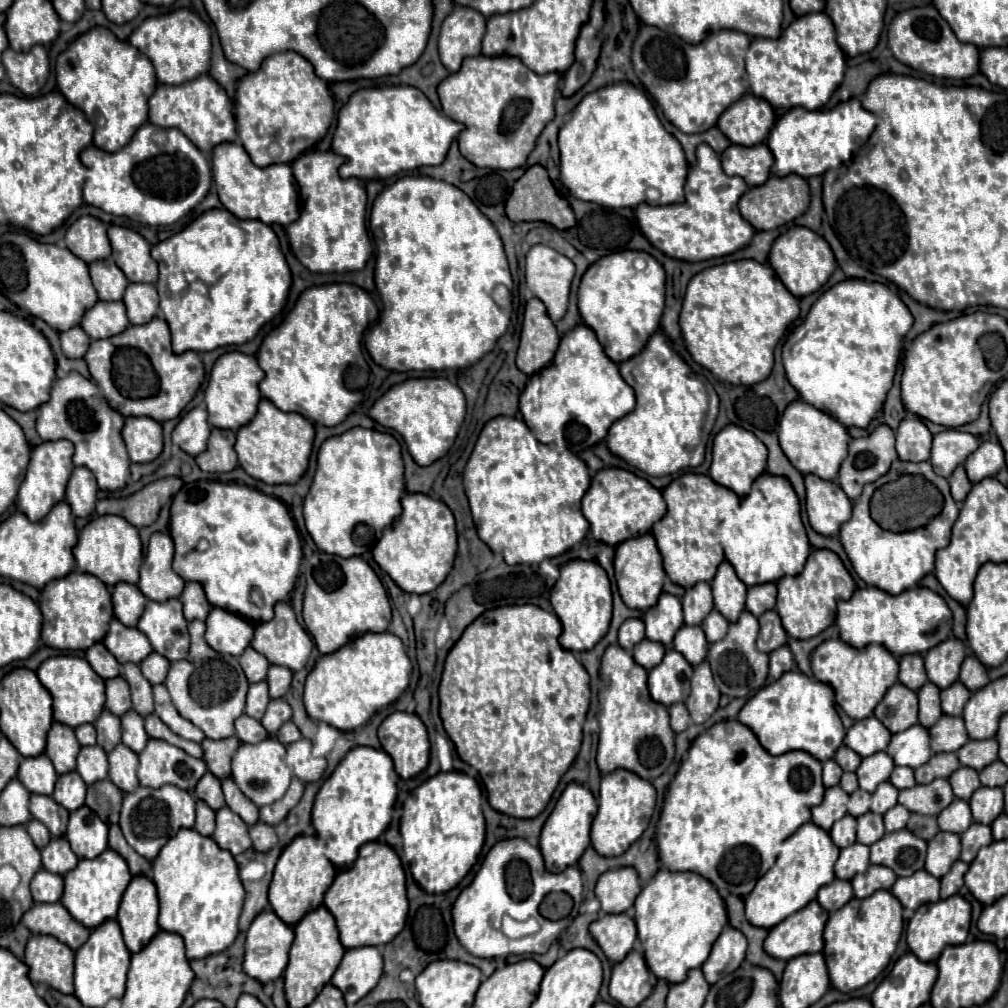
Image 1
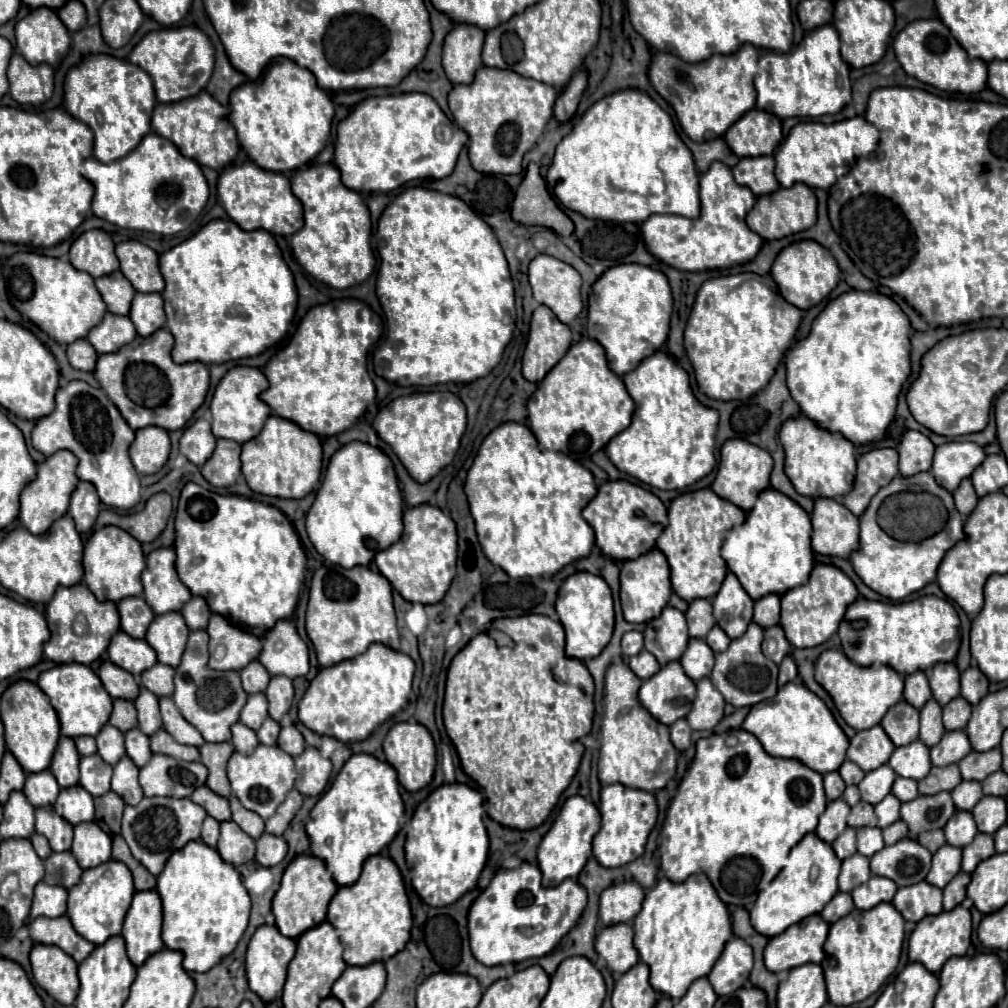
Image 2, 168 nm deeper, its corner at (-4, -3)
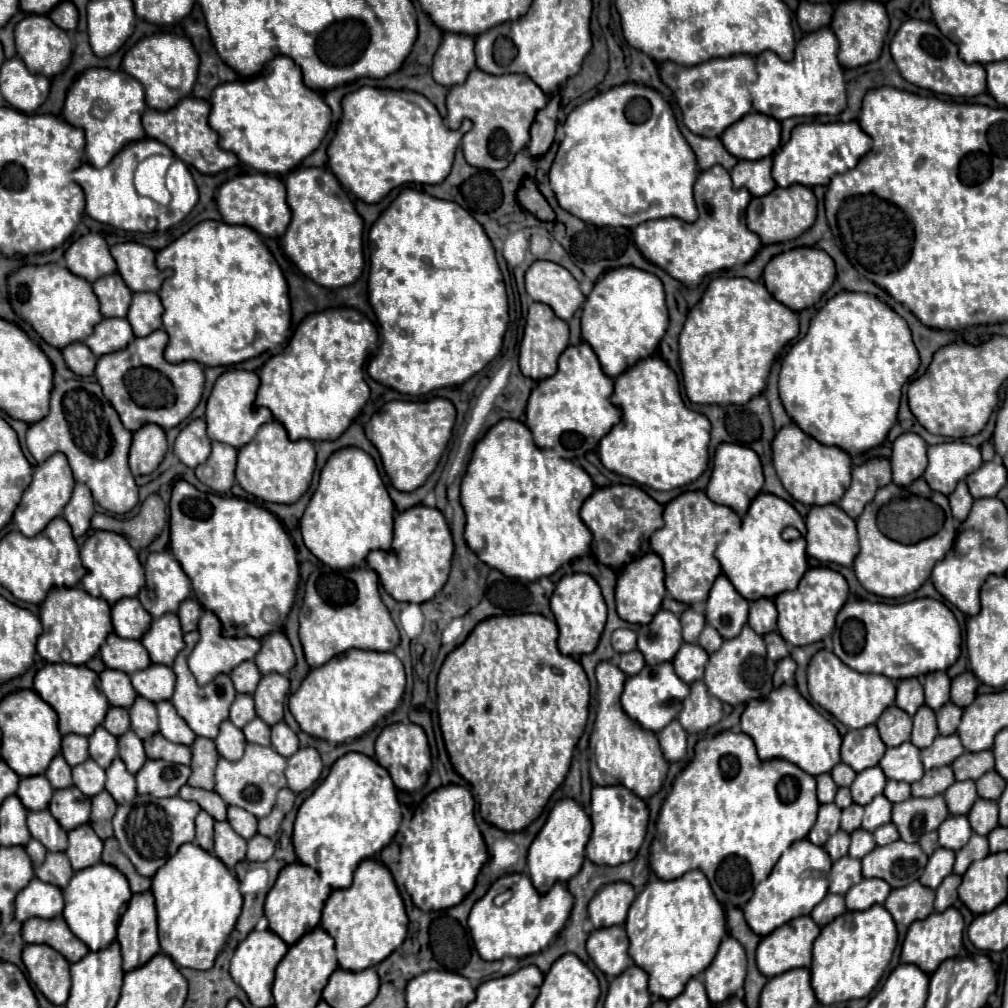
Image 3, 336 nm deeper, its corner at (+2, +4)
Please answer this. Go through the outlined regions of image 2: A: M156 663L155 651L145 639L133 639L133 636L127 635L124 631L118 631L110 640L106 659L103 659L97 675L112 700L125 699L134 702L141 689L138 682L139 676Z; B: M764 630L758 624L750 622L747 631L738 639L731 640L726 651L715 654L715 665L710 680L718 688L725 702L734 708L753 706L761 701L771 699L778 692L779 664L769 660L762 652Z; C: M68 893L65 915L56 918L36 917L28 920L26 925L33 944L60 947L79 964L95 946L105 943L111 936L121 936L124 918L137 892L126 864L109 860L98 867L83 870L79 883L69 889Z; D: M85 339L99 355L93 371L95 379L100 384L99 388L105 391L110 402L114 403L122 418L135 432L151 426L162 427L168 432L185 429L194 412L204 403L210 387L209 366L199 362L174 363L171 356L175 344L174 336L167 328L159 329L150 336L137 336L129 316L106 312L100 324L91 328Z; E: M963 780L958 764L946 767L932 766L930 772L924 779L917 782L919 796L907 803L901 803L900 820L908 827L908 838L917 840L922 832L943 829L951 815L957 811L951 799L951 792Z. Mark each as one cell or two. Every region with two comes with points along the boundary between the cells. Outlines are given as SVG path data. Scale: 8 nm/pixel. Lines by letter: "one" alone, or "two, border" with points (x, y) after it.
A: two, border (106, 659), (127, 670), (137, 679)
B: one
C: two, border (65, 915), (68, 917), (73, 928), (94, 946)
D: two, border (136, 335), (116, 351), (107, 351), (99, 356)
E: two, border (950, 792), (943, 791), (935, 794), (919, 795)

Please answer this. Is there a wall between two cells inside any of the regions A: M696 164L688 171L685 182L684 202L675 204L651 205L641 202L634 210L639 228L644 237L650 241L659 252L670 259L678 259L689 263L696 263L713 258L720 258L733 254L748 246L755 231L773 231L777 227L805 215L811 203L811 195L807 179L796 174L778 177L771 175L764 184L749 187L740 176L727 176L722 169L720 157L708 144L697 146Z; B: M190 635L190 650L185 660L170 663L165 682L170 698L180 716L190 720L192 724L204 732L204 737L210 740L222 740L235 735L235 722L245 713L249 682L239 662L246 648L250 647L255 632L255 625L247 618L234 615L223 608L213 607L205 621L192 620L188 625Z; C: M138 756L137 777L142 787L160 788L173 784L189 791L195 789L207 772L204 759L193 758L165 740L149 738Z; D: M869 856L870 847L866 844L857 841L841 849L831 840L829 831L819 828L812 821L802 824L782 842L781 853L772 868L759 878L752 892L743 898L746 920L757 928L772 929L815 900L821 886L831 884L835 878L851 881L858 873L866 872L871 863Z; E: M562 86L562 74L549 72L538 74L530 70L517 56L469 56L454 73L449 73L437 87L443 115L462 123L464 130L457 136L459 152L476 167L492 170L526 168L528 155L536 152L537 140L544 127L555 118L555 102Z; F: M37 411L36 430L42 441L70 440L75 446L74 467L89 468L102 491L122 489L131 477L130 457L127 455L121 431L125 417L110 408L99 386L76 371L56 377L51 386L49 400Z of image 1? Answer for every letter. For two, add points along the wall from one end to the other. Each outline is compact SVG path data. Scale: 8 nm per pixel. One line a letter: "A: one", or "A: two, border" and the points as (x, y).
A: two, border (749, 187), (738, 199), (737, 208), (742, 217), (755, 230)
B: two, border (205, 621), (203, 635), (205, 641), (216, 651), (230, 653), (238, 657)
C: one
D: two, border (841, 849), (833, 865), (833, 872), (836, 877)
E: one
F: one

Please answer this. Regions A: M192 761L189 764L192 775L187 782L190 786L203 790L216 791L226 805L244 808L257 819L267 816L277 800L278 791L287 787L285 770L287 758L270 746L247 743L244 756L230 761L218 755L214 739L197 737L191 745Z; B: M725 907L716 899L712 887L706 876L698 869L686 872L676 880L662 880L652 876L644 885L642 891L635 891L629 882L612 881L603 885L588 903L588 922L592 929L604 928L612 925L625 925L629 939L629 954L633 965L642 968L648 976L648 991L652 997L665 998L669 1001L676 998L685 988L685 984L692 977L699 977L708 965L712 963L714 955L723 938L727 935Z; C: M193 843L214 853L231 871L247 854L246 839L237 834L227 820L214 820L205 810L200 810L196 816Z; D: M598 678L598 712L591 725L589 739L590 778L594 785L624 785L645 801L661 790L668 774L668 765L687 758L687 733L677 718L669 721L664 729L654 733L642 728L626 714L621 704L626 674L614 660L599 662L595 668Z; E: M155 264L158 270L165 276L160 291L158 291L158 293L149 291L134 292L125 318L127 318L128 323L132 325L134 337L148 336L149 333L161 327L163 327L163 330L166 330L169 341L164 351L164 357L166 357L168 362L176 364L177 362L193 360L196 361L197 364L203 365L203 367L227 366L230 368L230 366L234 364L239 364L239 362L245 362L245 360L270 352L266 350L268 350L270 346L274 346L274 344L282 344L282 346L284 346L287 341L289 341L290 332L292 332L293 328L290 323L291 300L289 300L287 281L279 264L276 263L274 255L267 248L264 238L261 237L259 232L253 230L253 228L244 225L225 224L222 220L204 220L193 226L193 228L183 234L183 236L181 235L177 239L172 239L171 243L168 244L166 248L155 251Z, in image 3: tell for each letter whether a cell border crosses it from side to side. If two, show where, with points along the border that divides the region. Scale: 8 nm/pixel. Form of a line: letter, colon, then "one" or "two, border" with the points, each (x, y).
A: two, border (221, 757), (217, 760), (215, 766), (214, 790)
B: two, border (638, 892), (626, 912), (625, 924)
C: two, border (216, 820), (213, 824), (211, 851)
D: two, border (657, 733), (656, 737), (659, 746), (668, 763)
E: two, border (157, 293), (163, 307), (161, 313), (163, 326)

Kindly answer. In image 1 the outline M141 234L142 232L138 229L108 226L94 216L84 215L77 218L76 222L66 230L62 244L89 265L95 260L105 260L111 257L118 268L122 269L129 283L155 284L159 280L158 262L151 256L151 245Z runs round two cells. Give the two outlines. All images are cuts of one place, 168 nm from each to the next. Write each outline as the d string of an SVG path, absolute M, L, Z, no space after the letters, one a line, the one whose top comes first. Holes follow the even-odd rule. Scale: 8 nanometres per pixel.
M81 216L66 230L62 244L89 265L95 260L105 260L111 257L107 227L94 216Z
M109 225L111 258L129 283L155 284L159 280L158 262L151 256L151 245L141 234L135 228Z

